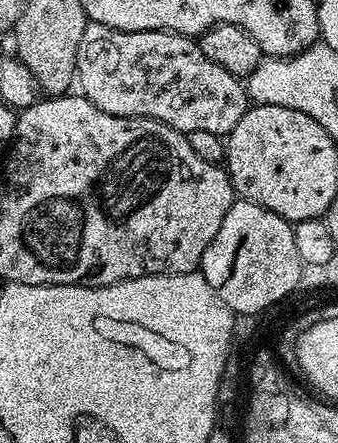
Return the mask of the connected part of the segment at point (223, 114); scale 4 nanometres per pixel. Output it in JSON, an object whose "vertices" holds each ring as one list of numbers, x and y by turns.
{"vertices":[[86,22,85,28,83,29,83,37,79,40,77,74,75,79,79,84,80,94,84,95,86,99,89,99,91,105,103,109,103,113,111,113,115,117,154,119,160,123,171,125,177,131,184,131,186,133,204,129,207,133,215,133,222,137,228,136,229,131,235,129,235,125,239,125,239,117,243,117,243,113,249,110,251,106,246,84,238,76,227,73,227,69,223,69,223,65,215,65,215,61,211,61,211,57,207,57,207,53,203,53,201,44,196,38,188,35,177,35,173,31,120,31,119,29,111,29,107,25]]}

